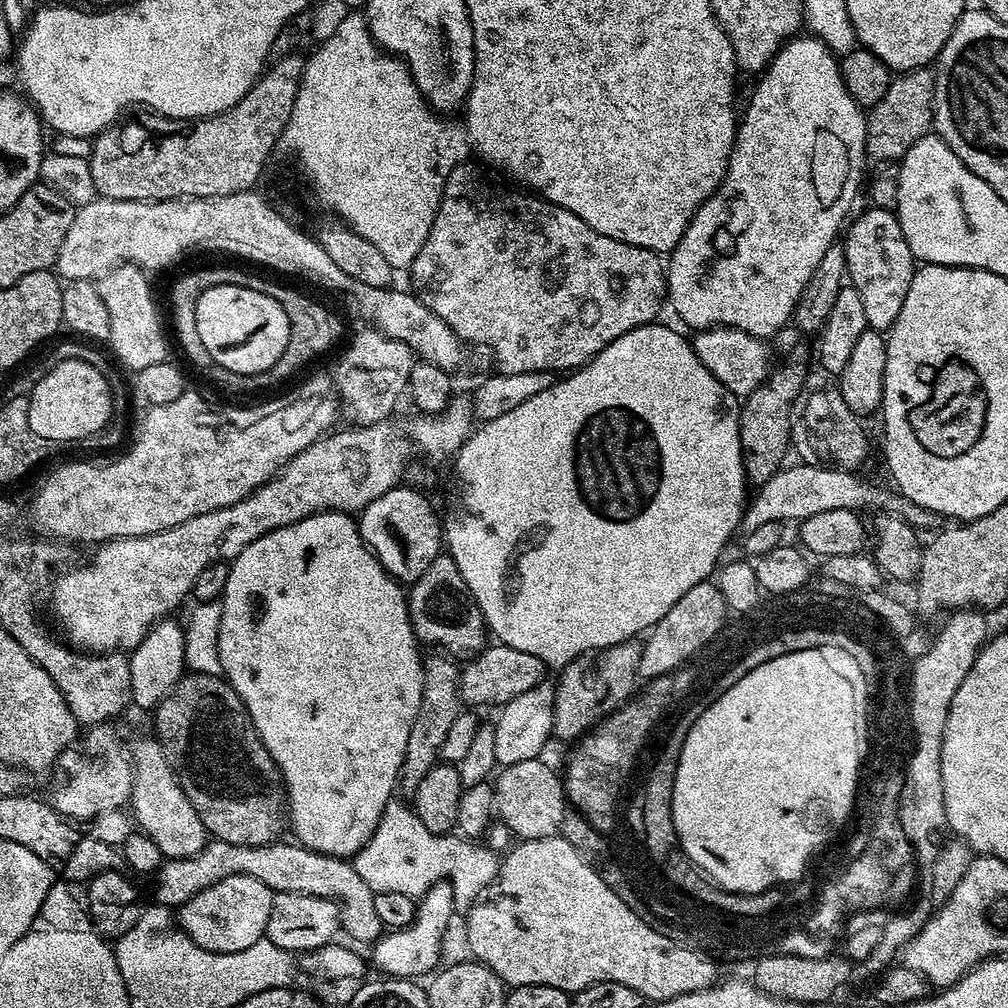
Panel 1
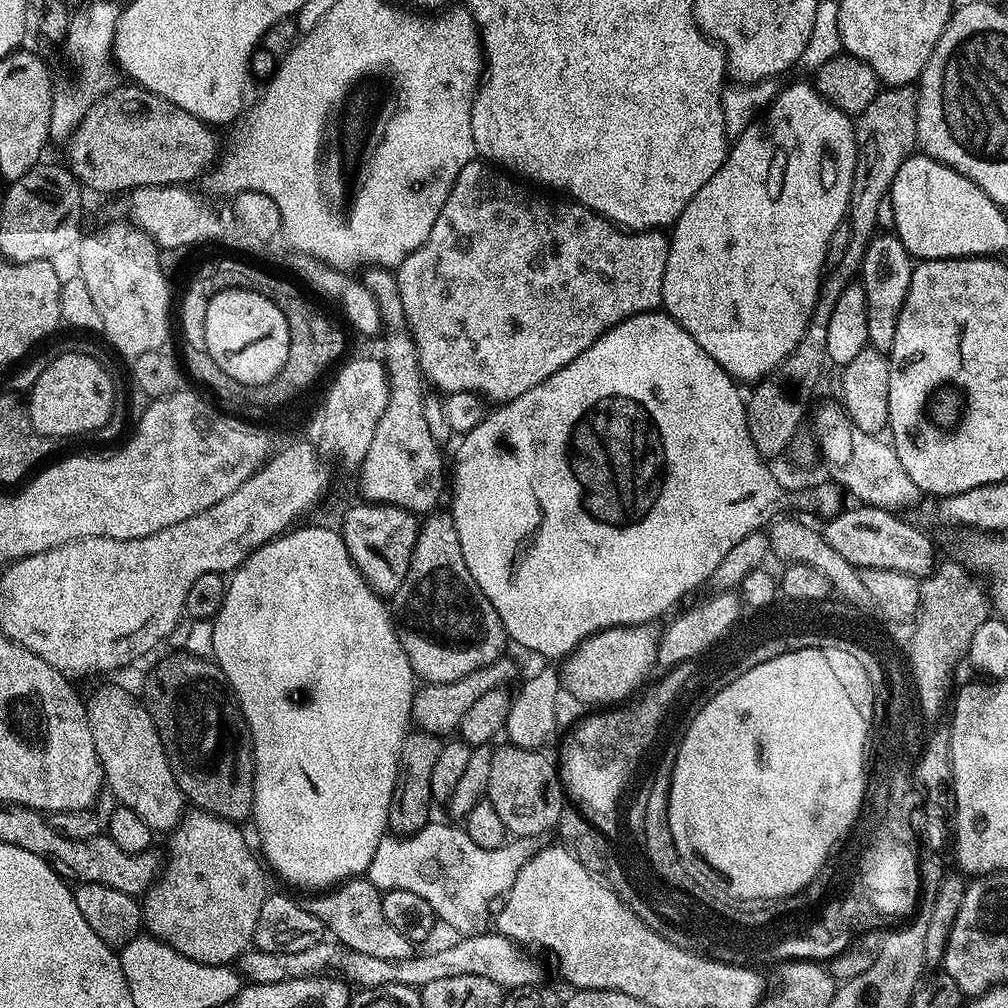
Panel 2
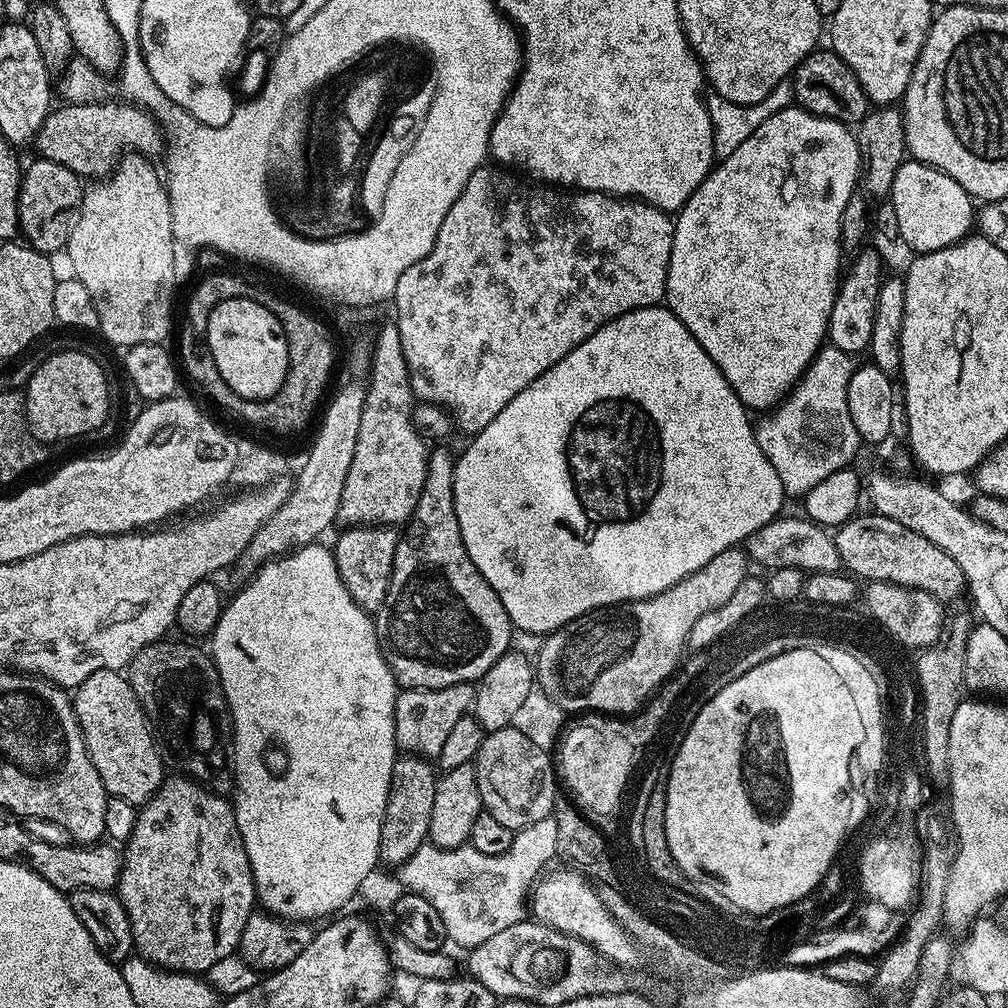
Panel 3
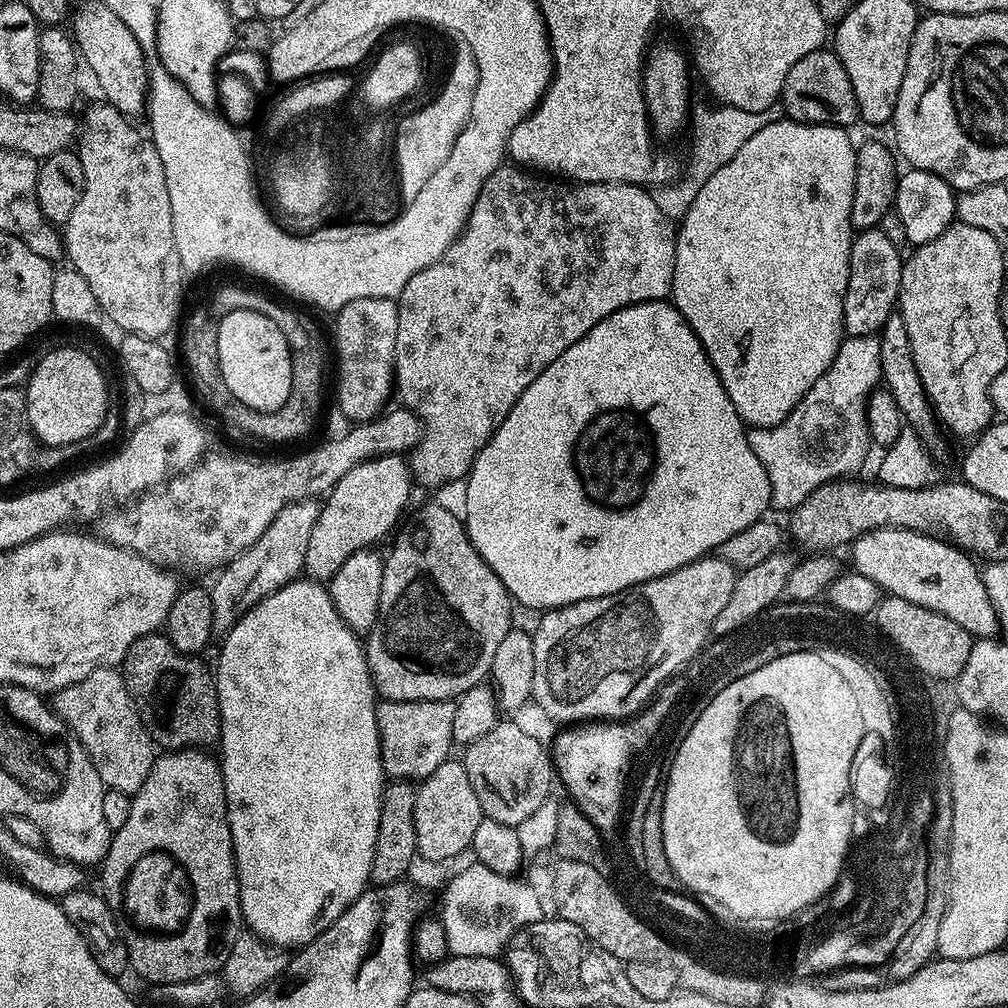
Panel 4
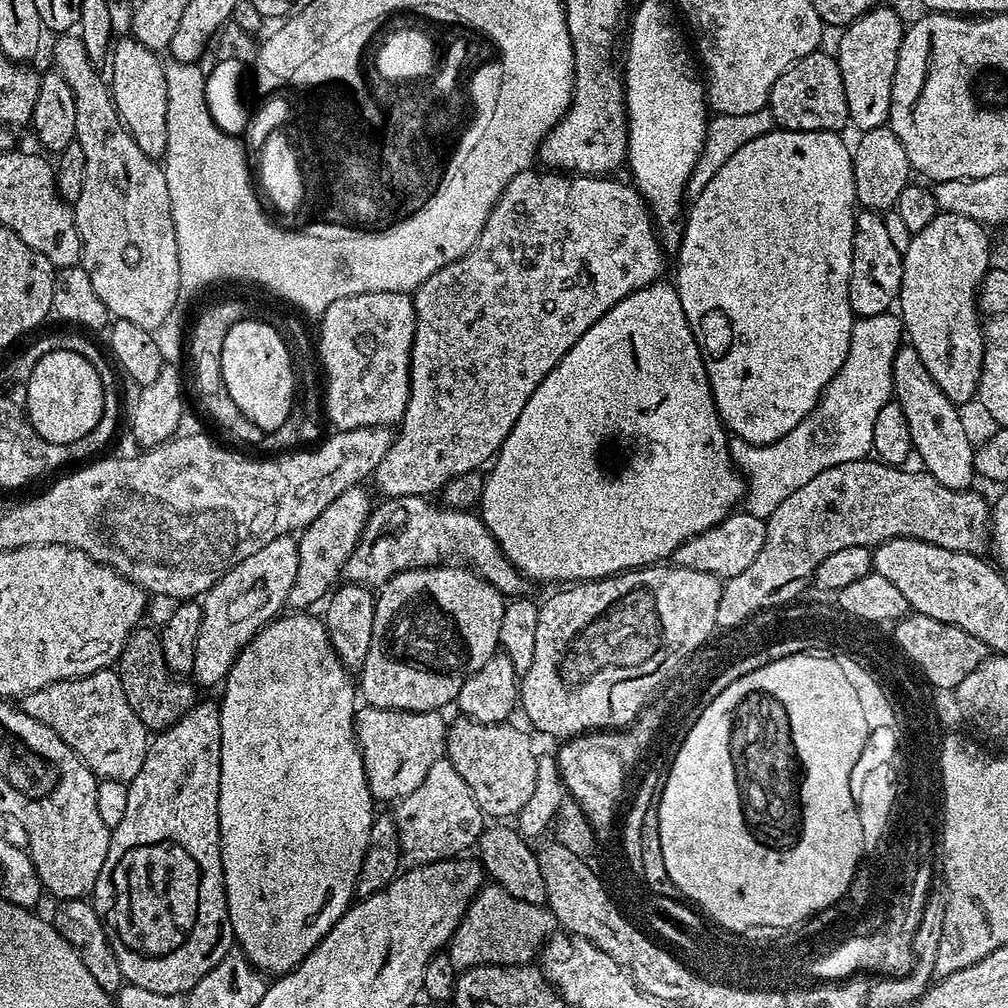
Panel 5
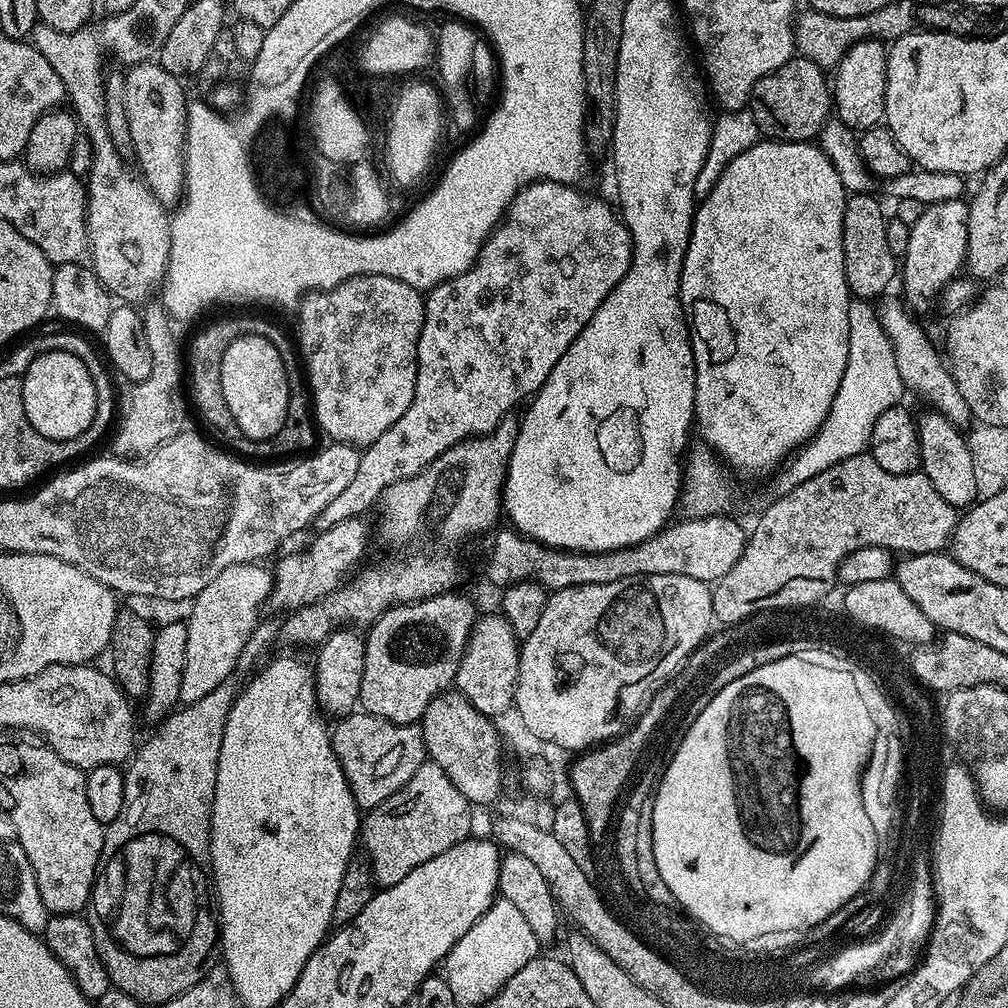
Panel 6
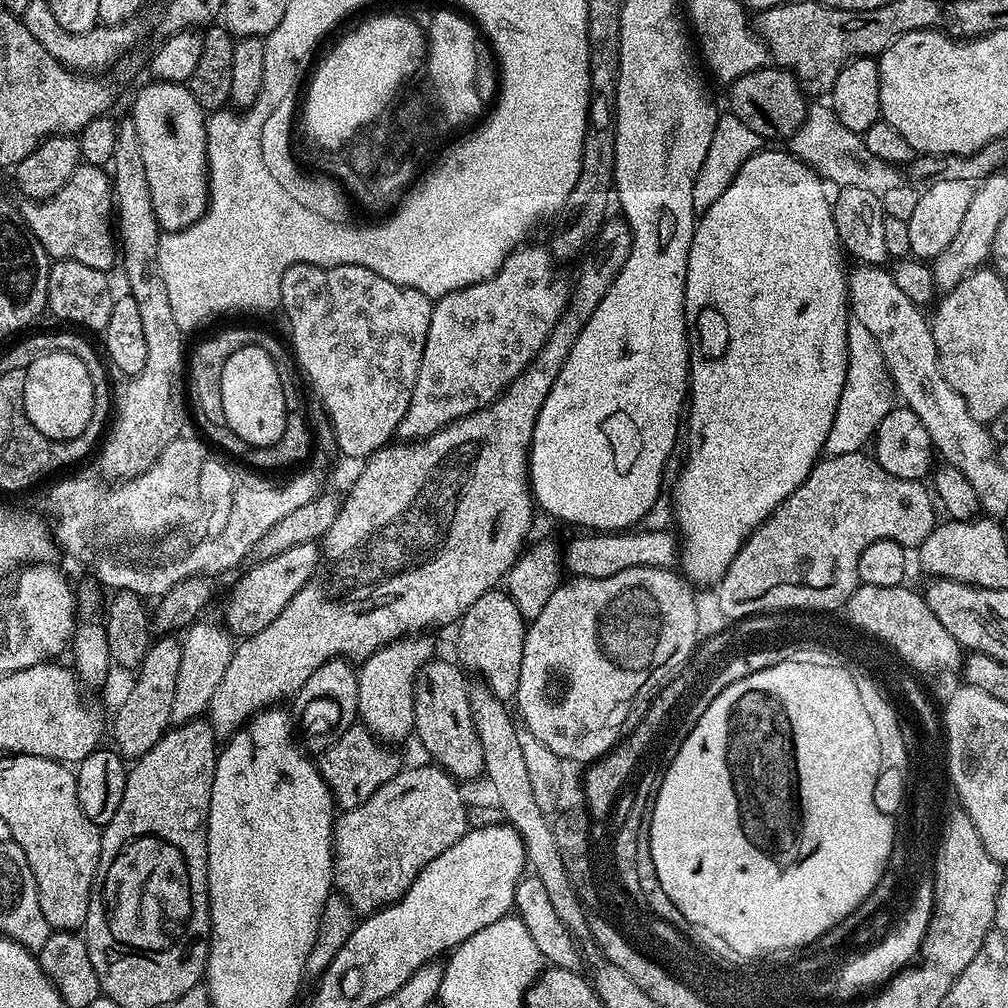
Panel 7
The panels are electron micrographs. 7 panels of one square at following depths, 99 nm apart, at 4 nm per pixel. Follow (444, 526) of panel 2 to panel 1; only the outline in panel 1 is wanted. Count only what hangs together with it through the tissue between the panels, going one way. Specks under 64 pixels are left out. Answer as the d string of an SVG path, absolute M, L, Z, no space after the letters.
M447 554L436 556L434 562L430 562L430 570L426 570L426 574L422 574L422 578L418 578L411 584L406 595L412 629L421 645L427 646L429 644L432 647L429 649L439 650L453 658L461 658L460 656L471 658L485 647L486 641L484 639L489 639L490 633L485 625L484 615L478 602L470 594L462 574L458 570L458 566L452 561L451 556Z

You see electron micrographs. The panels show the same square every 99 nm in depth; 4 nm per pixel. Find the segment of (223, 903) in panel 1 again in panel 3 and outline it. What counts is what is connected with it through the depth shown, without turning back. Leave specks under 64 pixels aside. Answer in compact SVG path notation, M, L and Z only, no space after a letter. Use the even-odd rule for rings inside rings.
M176 774L173 777L173 780L172 777L165 779L155 796L147 800L137 811L134 834L130 834L130 838L122 848L120 879L117 881L114 891L119 896L122 906L126 906L126 914L130 918L132 943L139 955L160 968L168 968L171 972L206 974L210 970L210 966L214 966L214 962L233 955L239 949L242 930L258 904L256 883L254 874L250 870L250 858L246 854L242 834L236 825L236 813L233 805L229 801L227 804L223 795L209 790L205 785L198 784L183 774ZM186 844L200 844L202 848L198 848L198 850L206 850L204 848L206 844L208 844L208 848L214 848L214 856L204 856L204 858L214 860L214 866L216 866L216 862L222 862L222 872L228 872L228 882L232 876L234 884L228 886L230 890L226 894L228 896L226 920L222 924L224 928L220 928L220 930L218 928L208 930L204 926L210 926L210 922L196 920L196 924L200 928L192 932L192 926L186 926L184 918L178 914L178 904L182 900L178 900L176 892L184 886L184 882L180 882L180 880L184 880L184 874L186 874L184 870L176 870L178 866L182 866L180 864L182 858L186 858L186 856L182 856L182 848L178 848L178 846L186 846Z

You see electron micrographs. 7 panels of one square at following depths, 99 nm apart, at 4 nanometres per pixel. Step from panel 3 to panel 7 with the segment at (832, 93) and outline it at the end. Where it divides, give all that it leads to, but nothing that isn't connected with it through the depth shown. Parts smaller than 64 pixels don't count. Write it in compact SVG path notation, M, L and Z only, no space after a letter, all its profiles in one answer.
M765 66L750 74L742 74L742 78L731 81L727 88L728 104L732 107L731 115L746 122L746 126L750 126L750 130L754 130L761 141L787 141L799 130L807 116L809 97L796 81L796 75L787 68Z

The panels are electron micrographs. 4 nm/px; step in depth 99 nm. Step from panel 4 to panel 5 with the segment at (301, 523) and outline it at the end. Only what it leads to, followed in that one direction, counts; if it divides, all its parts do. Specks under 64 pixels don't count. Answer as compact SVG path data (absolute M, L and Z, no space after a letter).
M292 534L266 542L258 554L242 558L242 562L233 566L212 589L204 593L200 604L202 626L198 630L198 646L194 649L194 666L190 673L197 685L219 685L224 681L243 648L269 620L281 615L300 573L296 542L297 537Z

